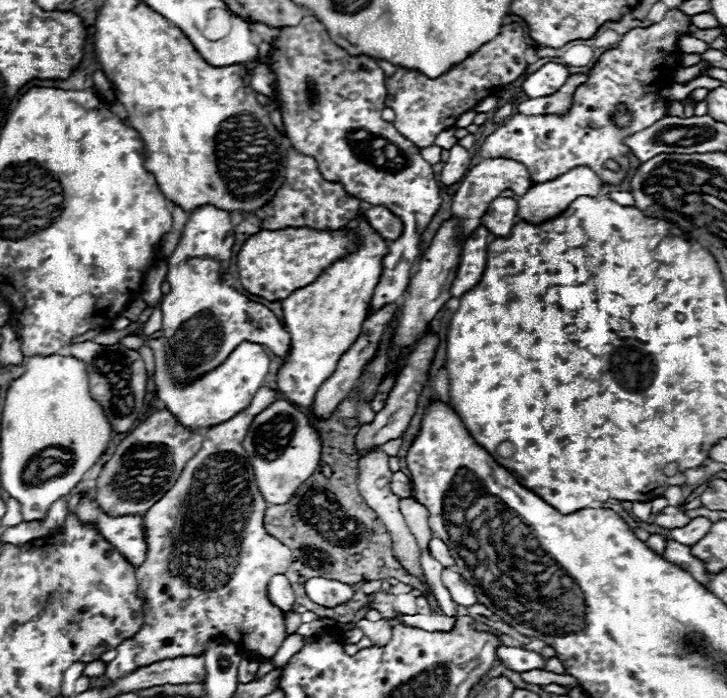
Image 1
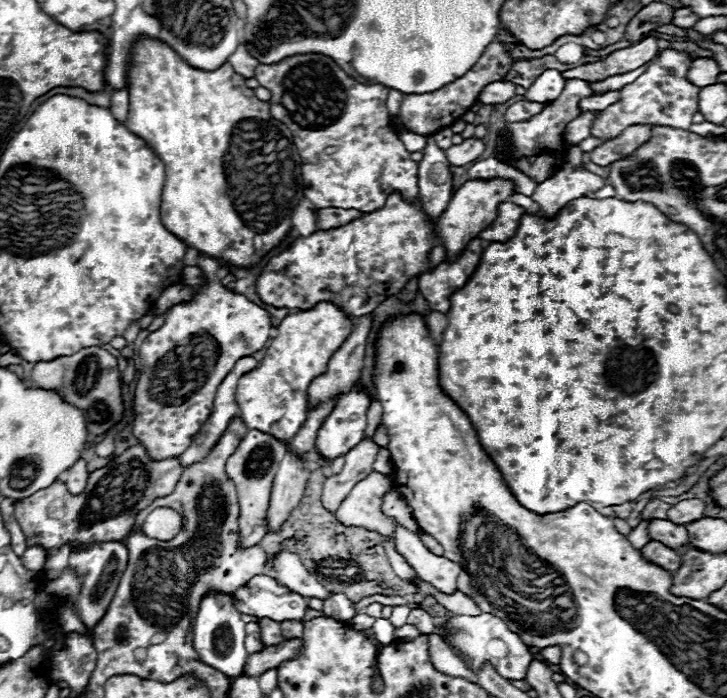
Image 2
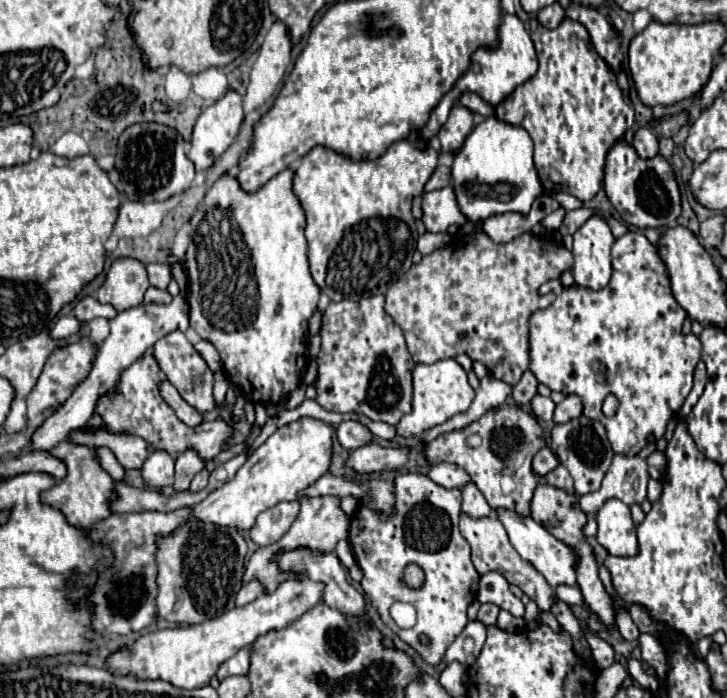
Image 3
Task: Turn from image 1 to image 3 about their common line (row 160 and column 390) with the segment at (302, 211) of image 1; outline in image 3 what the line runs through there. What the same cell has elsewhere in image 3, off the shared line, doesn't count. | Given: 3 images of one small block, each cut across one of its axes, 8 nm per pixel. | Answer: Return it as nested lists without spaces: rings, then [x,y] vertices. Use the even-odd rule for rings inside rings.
[[[476,230],[460,236],[446,248],[426,254],[420,264],[412,264],[412,268],[384,294],[384,308],[404,332],[408,352],[416,364],[432,364],[466,354],[482,362],[494,378],[514,386],[524,370],[528,370],[528,318],[532,312],[548,307],[555,298],[552,294],[538,295],[538,288],[552,278],[560,278],[564,270],[572,268],[572,262],[572,252],[548,238],[524,234],[508,244],[496,244],[486,232]]]

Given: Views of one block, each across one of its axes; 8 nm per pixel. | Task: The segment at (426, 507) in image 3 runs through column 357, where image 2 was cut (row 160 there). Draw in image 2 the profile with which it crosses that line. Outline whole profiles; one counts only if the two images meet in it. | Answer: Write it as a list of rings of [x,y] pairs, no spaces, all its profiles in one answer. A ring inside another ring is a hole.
[[[566,80],[566,86],[562,90],[562,94],[544,106],[544,110],[524,122],[516,122],[508,126],[508,136],[512,142],[512,152],[510,152],[510,162],[522,170],[524,174],[528,174],[530,178],[536,178],[538,182],[546,180],[550,176],[550,172],[556,170],[556,166],[562,162],[564,156],[564,144],[562,144],[562,134],[564,128],[570,120],[574,120],[576,116],[580,116],[578,110],[578,100],[580,98],[588,98],[592,96],[592,90],[588,88],[588,82],[584,80]]]

